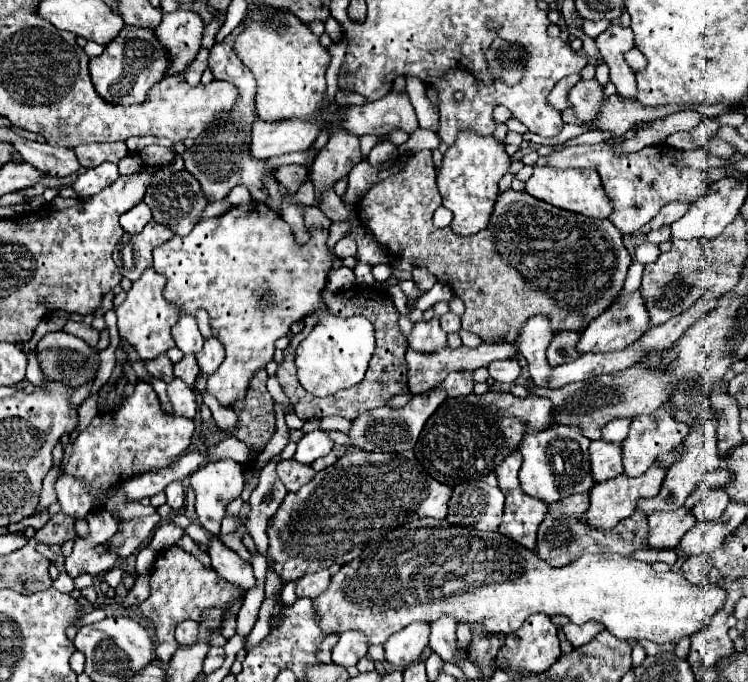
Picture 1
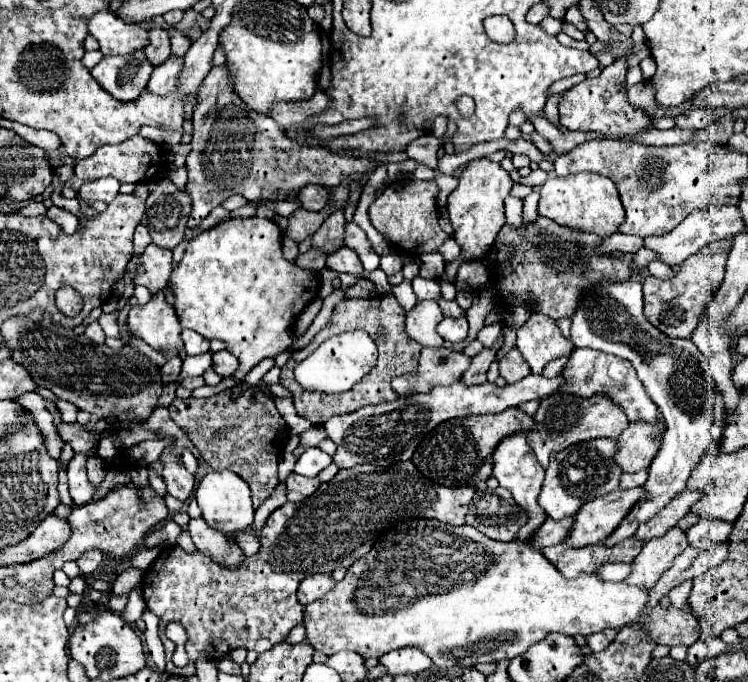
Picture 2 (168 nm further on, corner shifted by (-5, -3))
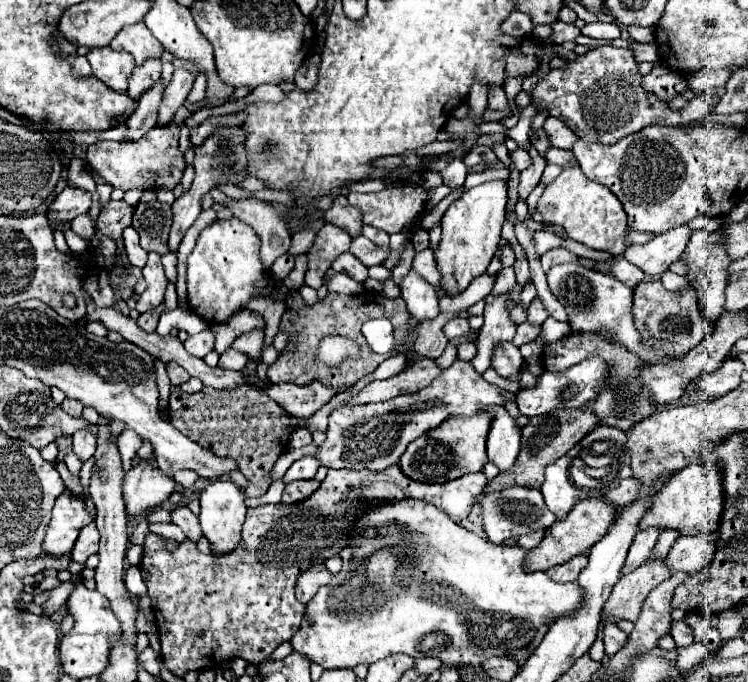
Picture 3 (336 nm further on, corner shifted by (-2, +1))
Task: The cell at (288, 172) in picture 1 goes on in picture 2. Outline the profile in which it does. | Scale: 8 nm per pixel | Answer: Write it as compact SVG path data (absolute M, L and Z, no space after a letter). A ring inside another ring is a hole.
M309 184L309 186L301 188L301 192L299 192L299 200L301 200L301 206L303 206L305 210L321 212L321 210L327 206L327 200L329 200L329 196L327 196L327 188Z

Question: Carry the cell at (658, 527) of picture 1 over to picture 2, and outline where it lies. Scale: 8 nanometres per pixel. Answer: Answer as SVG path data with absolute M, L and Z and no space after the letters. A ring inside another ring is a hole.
M677 526L671 528L659 540L651 540L643 546L639 556L633 560L633 570L625 578L627 584L639 586L643 590L651 590L657 580L673 566L675 556L679 556L687 548L687 536Z

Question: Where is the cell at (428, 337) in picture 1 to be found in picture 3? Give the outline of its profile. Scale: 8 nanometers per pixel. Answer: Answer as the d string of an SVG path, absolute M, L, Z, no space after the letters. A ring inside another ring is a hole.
M408 272L408 276L402 280L400 284L402 288L402 298L406 302L406 308L410 312L410 316L416 322L424 322L424 320L432 320L440 314L438 308L438 294L434 292L434 288L422 280L416 272Z

